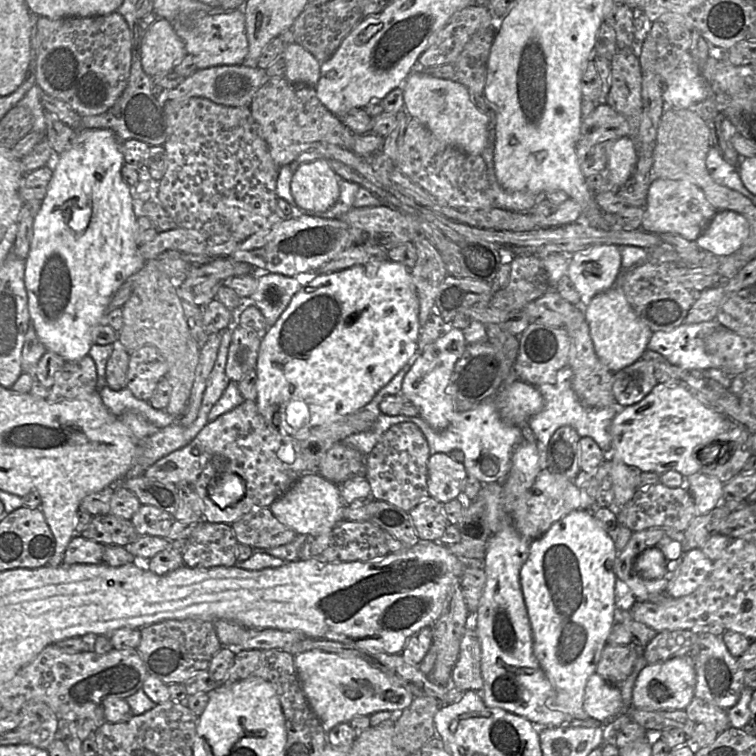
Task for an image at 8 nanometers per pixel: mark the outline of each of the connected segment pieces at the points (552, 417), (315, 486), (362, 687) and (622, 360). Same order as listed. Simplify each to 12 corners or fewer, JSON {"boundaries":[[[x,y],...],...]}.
{"boundaries":[[[565,366],[537,388],[544,407],[522,426],[547,470],[549,442],[562,426],[610,454],[618,407],[584,405]],[[302,476],[269,507],[301,535],[344,520],[339,485]],[[309,650],[294,665],[326,733],[415,698],[360,657]],[[620,286],[583,309],[596,355],[616,373],[653,332]]]}

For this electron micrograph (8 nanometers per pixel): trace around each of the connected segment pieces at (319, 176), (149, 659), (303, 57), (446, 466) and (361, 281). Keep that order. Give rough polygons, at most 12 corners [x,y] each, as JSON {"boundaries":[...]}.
{"boundaries":[[[326,159],[304,163],[291,180],[296,205],[329,210],[340,178]],[[213,622],[141,628],[136,649],[166,685],[207,670],[222,646]],[[298,43],[286,44],[285,78],[314,87],[321,63]],[[436,453],[428,461],[429,496],[462,498],[463,463]],[[411,271],[303,278],[261,340],[282,434],[363,408],[418,351]]]}

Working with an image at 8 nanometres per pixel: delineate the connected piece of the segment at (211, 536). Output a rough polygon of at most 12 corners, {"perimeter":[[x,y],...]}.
{"perimeter":[[201,520],[182,552],[190,568],[234,566],[231,525]]}

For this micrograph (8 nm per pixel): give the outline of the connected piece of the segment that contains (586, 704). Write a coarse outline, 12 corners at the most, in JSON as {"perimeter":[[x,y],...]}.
{"perimeter":[[594,672],[583,708],[606,723],[621,707],[619,688]]}

